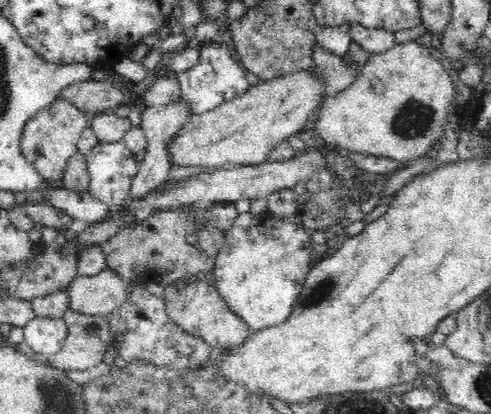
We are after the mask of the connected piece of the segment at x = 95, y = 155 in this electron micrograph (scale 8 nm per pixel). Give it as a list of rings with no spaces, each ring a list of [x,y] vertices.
[[[99,143],[86,155],[90,182],[88,194],[110,209],[128,201],[131,181],[139,169],[124,143]]]

